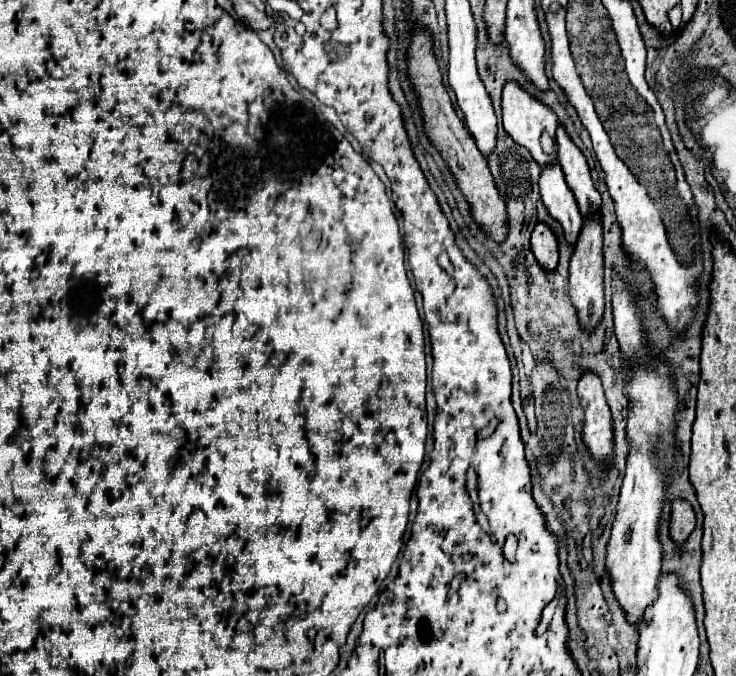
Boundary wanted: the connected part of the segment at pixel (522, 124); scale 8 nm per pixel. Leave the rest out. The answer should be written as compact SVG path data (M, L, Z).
M506 81L506 87L502 89L502 121L506 133L526 147L532 157L538 161L538 165L548 165L550 161L556 161L556 125L558 117L556 113L544 105L540 99L530 95L524 87L520 87L516 81Z

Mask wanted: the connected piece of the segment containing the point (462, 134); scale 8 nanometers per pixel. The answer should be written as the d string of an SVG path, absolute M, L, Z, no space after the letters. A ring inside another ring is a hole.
M416 31L410 43L410 51L408 51L408 75L412 79L414 91L418 95L420 101L420 109L424 113L424 123L426 123L426 133L430 137L430 141L434 143L434 147L440 151L440 155L446 159L450 171L456 177L456 183L460 187L460 191L464 193L464 197L468 199L470 207L472 207L472 215L476 219L476 223L498 243L504 241L506 231L506 207L502 197L496 191L494 179L490 175L488 163L484 159L484 155L478 151L474 139L470 139L470 133L466 131L464 123L456 117L454 107L450 103L450 97L442 85L440 79L440 71L438 71L438 63L432 55L432 39L430 33L426 31Z

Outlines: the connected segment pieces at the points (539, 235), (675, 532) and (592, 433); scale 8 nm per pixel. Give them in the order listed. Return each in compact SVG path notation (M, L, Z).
M536 223L532 231L532 253L536 255L538 263L548 271L552 271L558 265L558 257L560 257L558 239L546 223Z
M674 501L672 503L672 517L670 517L670 535L672 539L684 541L696 527L696 513L686 501Z
M584 371L578 381L580 405L584 409L584 429L582 439L590 453L606 461L612 457L612 415L606 403L600 377L594 371Z

